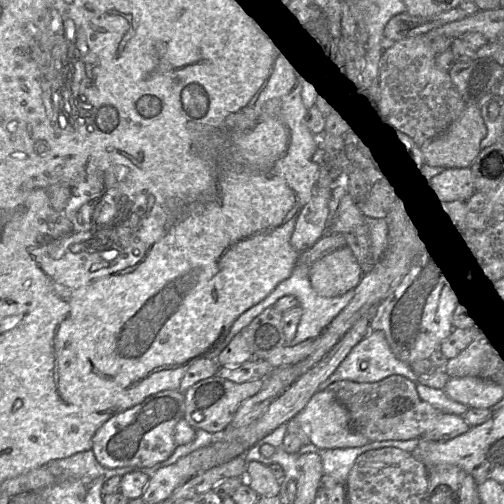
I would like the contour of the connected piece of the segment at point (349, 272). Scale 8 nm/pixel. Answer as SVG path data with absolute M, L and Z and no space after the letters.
M345 247L316 261L308 276L312 289L318 295L332 298L356 288L363 274L356 257Z

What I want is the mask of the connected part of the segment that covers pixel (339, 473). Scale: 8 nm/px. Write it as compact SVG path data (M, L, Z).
M368 443L365 446L357 447L357 448L346 448L346 449L320 449L312 444L302 445L300 449L296 452L301 456L303 453L308 453L309 451L314 451L314 454L317 454L320 457L322 463L322 473L323 475L333 477L337 482L346 487L347 478L349 472L355 462L355 460L363 453L368 452L372 449L381 449L384 447L396 447L398 446L371 446L371 443Z

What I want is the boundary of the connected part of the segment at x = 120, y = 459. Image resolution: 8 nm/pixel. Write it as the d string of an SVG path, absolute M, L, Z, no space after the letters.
M167 390L151 395L106 421L94 434L91 450L104 468L152 467L168 459L177 447L173 433L184 411L182 392Z

